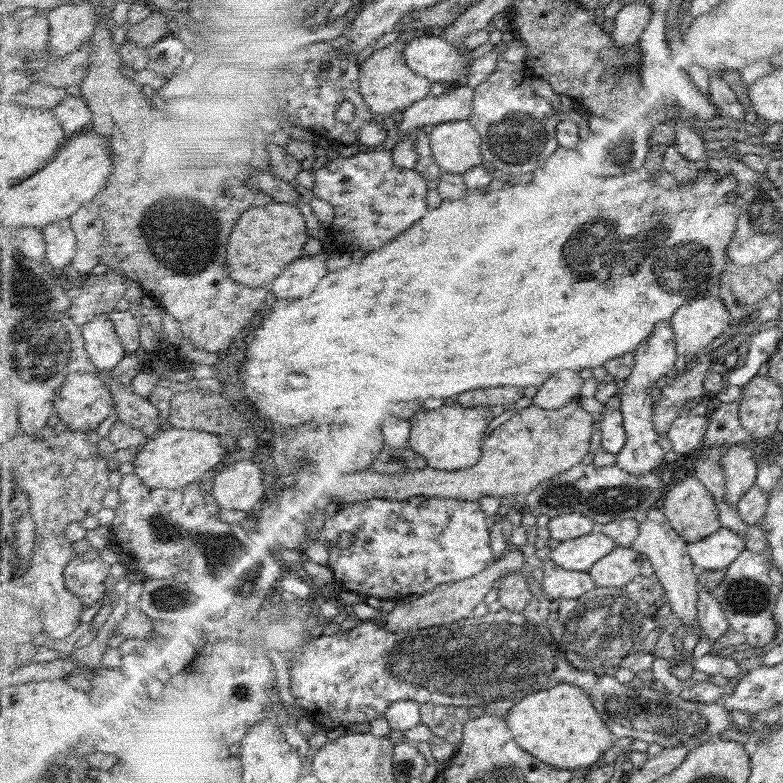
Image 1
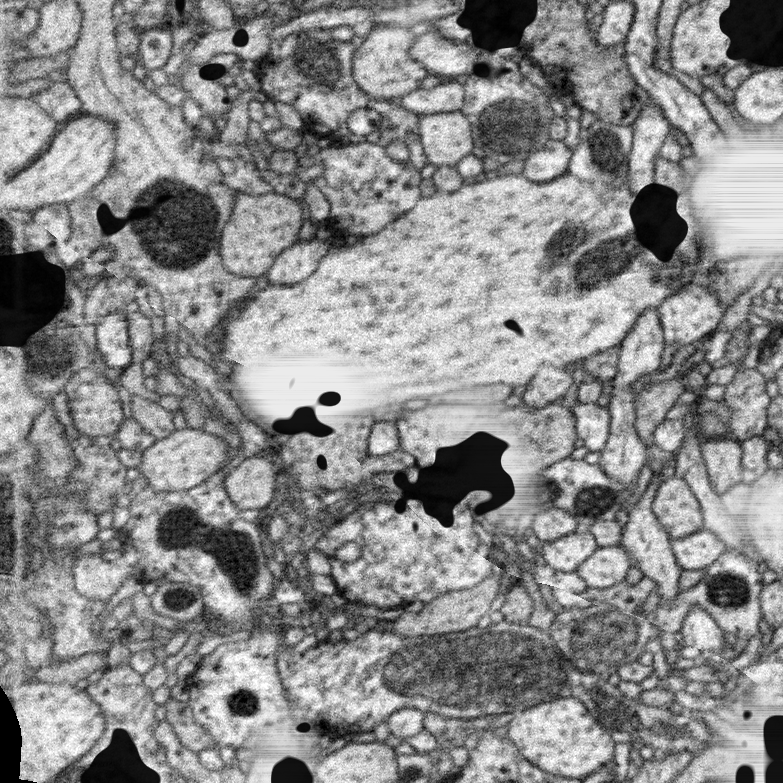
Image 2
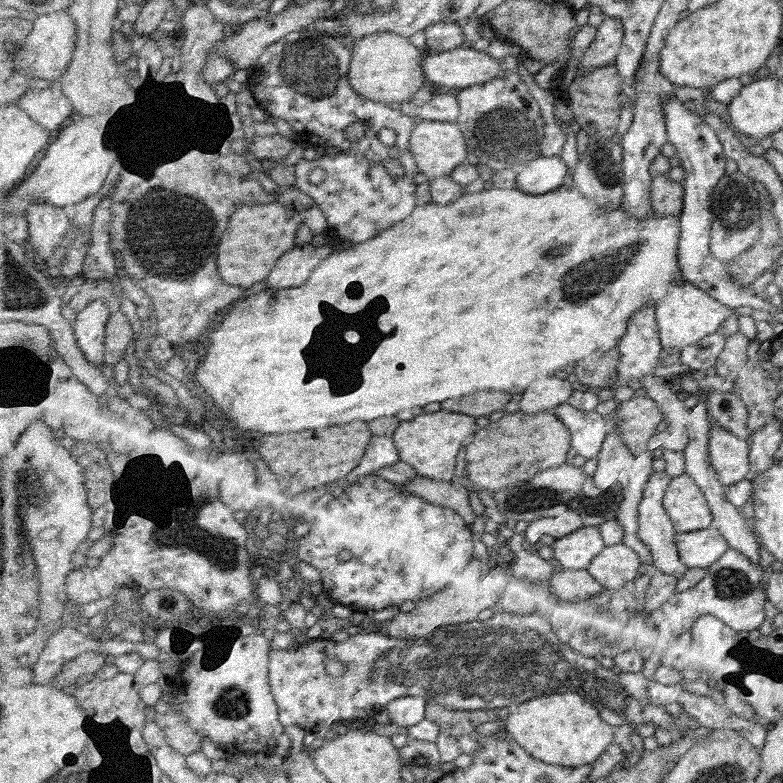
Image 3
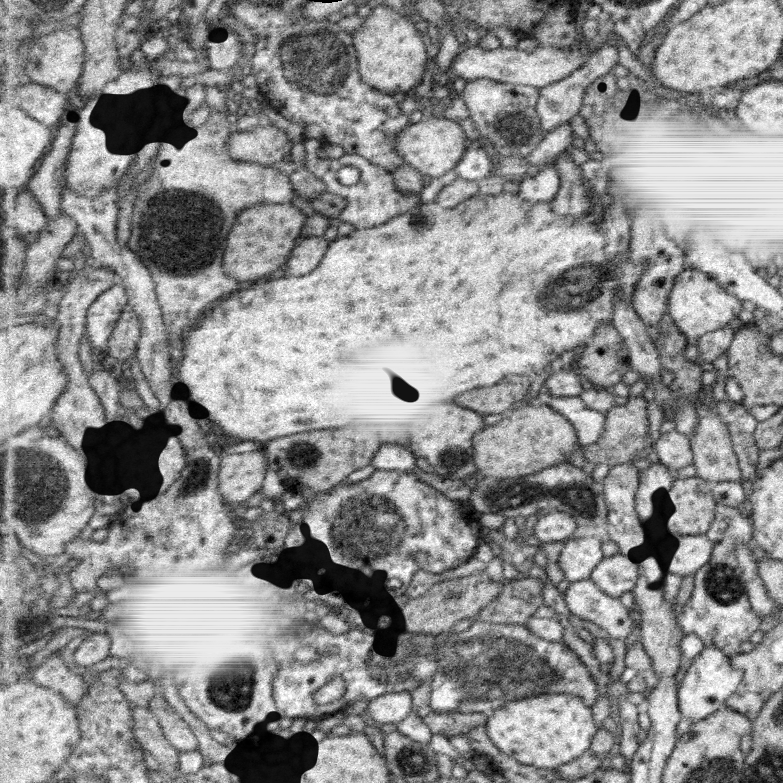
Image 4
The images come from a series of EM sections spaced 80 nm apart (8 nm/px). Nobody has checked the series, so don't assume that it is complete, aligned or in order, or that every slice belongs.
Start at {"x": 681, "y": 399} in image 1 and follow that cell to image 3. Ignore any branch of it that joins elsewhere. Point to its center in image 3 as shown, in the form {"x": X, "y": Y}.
{"x": 639, "y": 420}

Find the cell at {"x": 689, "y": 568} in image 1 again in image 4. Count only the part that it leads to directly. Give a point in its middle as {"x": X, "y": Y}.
{"x": 656, "y": 481}

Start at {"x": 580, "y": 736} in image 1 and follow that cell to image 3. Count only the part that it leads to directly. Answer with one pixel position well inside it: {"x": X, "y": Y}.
{"x": 564, "y": 729}

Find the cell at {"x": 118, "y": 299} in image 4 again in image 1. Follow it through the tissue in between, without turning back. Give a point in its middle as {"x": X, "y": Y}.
{"x": 106, "y": 351}

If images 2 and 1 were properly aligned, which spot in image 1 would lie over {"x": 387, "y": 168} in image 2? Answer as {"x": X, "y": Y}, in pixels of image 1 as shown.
{"x": 392, "y": 179}

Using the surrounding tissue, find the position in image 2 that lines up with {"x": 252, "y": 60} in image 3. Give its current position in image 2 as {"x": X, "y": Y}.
{"x": 255, "y": 51}

